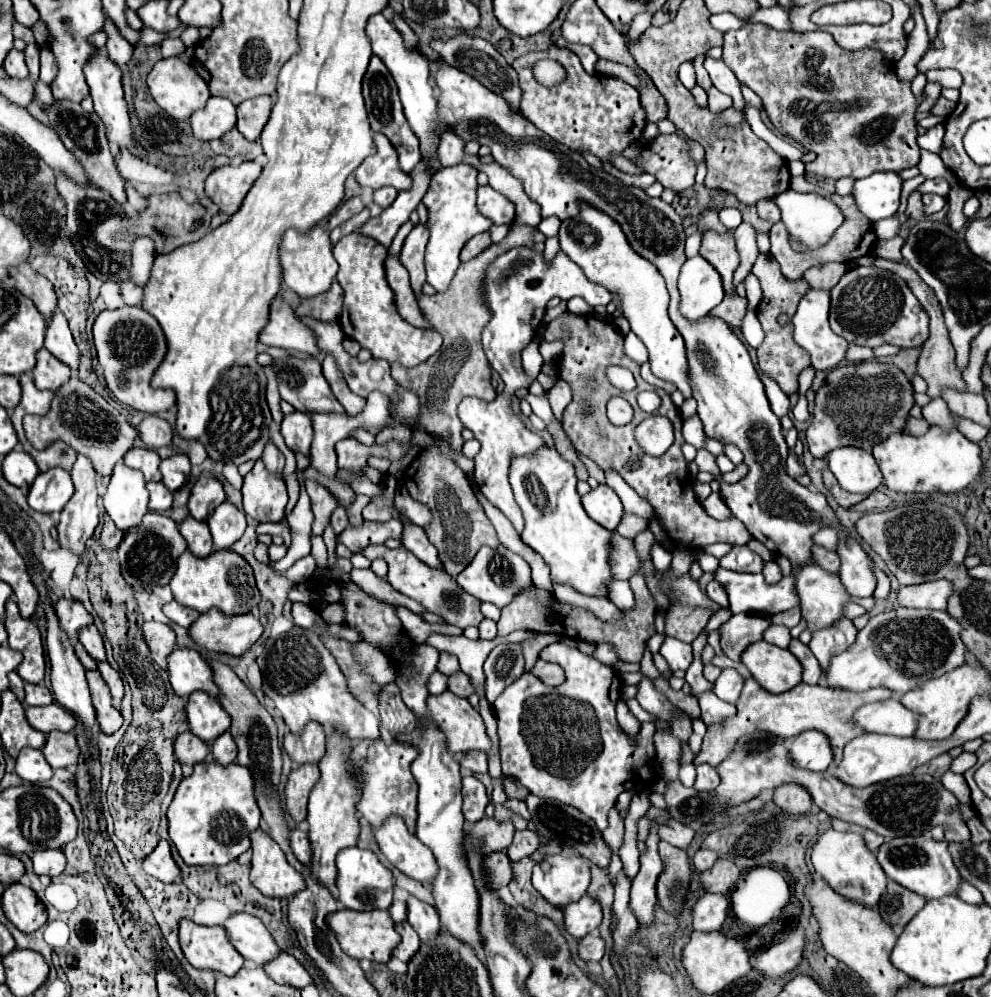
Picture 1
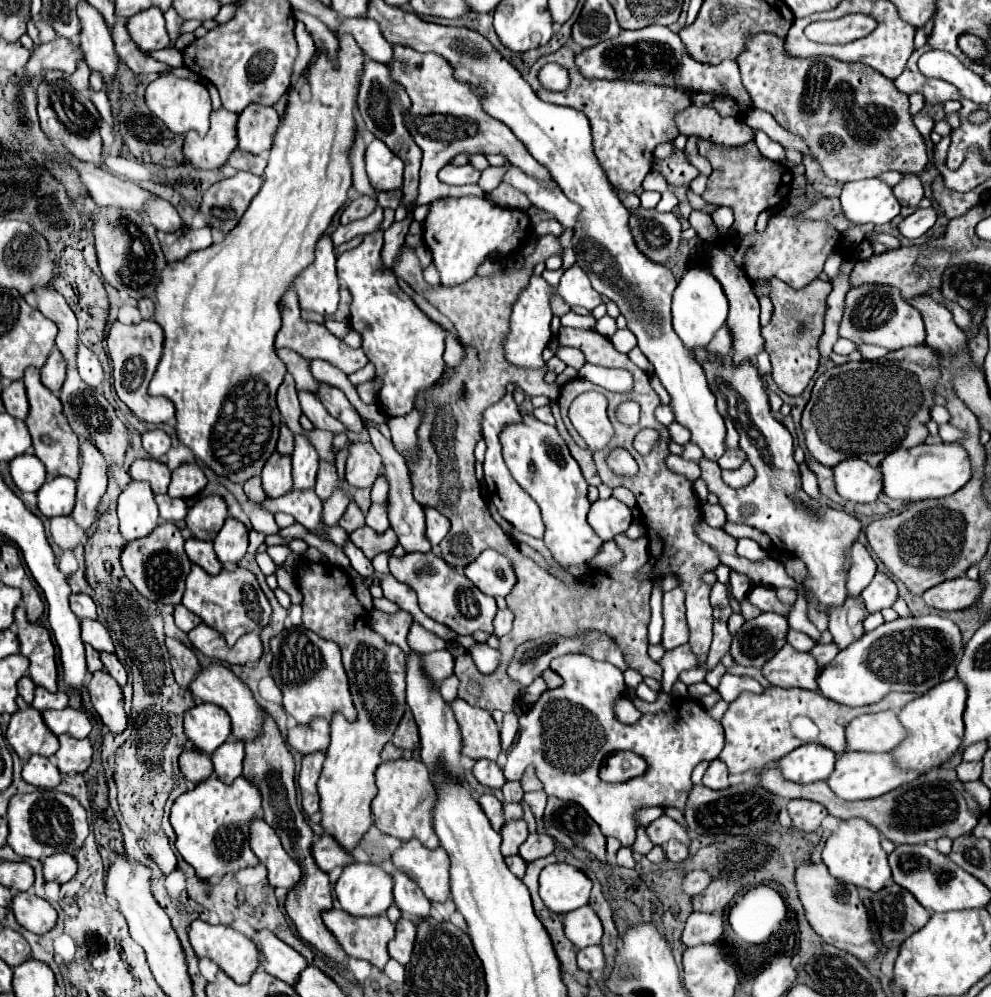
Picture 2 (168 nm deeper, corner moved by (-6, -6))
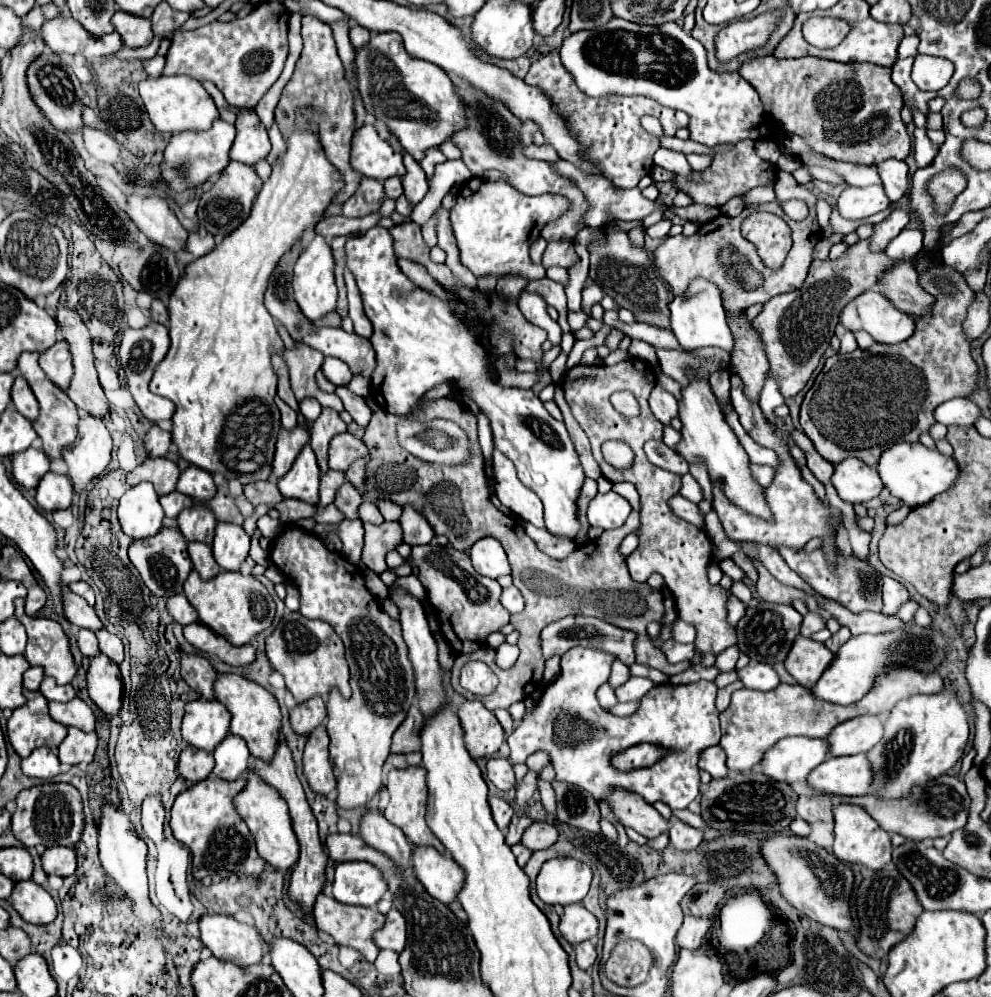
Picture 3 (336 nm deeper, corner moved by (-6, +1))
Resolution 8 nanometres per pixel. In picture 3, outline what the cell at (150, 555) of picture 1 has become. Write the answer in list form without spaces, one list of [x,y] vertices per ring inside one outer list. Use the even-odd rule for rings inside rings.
[[[162,527],[154,537],[138,539],[130,543],[128,557],[132,565],[138,569],[142,581],[156,597],[172,597],[182,593],[182,585],[192,571],[192,561],[186,551],[186,539],[178,533],[178,527]]]

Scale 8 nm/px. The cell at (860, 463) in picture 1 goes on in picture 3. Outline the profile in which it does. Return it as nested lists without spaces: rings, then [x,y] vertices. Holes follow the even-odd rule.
[[[852,457],[834,465],[832,485],[838,491],[838,495],[848,503],[870,501],[884,487],[876,467],[870,467],[864,461]]]

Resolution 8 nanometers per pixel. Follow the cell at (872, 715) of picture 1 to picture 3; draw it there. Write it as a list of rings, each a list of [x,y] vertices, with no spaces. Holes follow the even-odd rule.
[[[860,715],[840,723],[828,737],[830,755],[856,755],[872,749],[884,733],[884,717]]]

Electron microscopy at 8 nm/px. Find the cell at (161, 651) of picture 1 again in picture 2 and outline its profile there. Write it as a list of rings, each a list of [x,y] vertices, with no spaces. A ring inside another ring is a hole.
[[[166,638],[166,646],[170,652],[170,664],[174,670],[174,678],[182,688],[188,690],[190,680],[194,680],[198,676],[198,672],[202,670],[198,664],[198,658],[188,646],[184,646],[182,642],[178,642],[174,638]]]

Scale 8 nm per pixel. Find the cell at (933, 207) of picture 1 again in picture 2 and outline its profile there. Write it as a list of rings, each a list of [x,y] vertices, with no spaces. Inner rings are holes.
[[[932,206],[920,208],[912,216],[902,220],[898,224],[898,230],[904,238],[920,238],[922,234],[926,234],[934,226],[934,222],[936,222],[936,210]]]

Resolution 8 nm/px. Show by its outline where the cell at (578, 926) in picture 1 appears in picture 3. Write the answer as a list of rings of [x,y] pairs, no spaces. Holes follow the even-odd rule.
[[[568,905],[560,917],[560,933],[568,943],[578,945],[586,939],[596,937],[598,919],[582,905]]]

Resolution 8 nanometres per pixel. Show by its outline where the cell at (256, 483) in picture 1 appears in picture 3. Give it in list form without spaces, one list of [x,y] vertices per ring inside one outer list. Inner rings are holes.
[[[294,427],[292,431],[284,431],[284,429],[280,431],[276,441],[274,461],[272,461],[272,475],[276,479],[284,477],[290,471],[296,455],[308,443],[308,439],[310,439],[310,433],[304,427]]]

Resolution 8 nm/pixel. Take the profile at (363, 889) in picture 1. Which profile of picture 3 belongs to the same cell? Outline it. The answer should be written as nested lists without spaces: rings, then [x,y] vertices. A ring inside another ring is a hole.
[[[364,861],[338,863],[334,875],[334,899],[348,905],[376,907],[388,885],[376,865]]]

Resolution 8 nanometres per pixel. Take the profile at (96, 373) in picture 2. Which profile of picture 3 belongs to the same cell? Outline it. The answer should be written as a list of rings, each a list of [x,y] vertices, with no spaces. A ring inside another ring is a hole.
[[[96,361],[96,371],[98,371],[98,379],[100,379],[100,385],[110,391],[110,389],[118,389],[118,375],[116,371],[104,363],[104,361]]]

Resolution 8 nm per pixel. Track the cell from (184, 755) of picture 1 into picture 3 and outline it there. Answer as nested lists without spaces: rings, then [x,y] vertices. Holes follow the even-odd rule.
[[[186,747],[180,753],[178,759],[178,771],[184,779],[188,781],[202,781],[206,779],[214,769],[214,757],[202,749],[194,749],[194,747]]]

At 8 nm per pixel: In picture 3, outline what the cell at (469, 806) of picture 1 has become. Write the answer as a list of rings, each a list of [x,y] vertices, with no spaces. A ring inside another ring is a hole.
[[[492,795],[492,797],[488,797],[488,803],[490,803],[490,809],[492,809],[492,815],[494,815],[494,821],[496,821],[496,825],[502,829],[502,831],[506,831],[508,829],[508,823],[510,823],[510,817],[512,817],[512,807],[502,799],[502,797],[496,797],[496,795]]]

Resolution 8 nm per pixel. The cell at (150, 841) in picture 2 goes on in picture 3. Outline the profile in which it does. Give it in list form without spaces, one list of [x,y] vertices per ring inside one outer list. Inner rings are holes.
[[[146,797],[142,803],[142,827],[148,839],[152,839],[156,845],[164,841],[164,807],[156,797]]]

